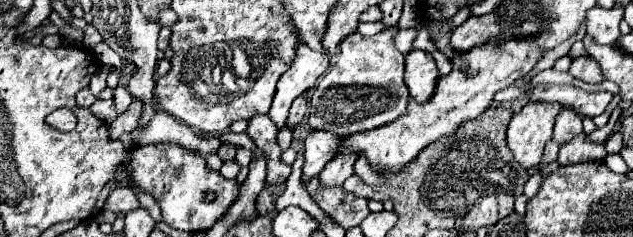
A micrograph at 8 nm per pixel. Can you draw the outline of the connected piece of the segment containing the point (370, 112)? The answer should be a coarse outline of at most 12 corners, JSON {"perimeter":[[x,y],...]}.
{"perimeter":[[394,29],[352,33],[320,77],[312,129],[346,137],[406,113]]}

